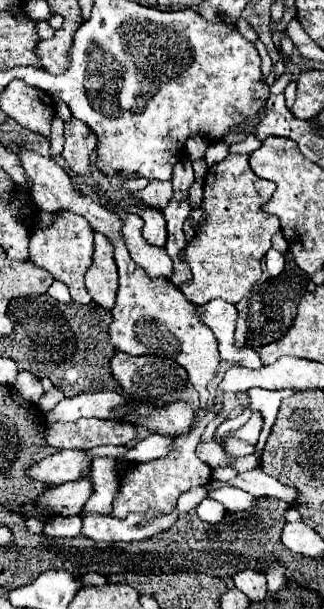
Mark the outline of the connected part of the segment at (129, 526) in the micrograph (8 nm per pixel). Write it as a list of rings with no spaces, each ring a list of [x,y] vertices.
[[[81,512],[81,534],[95,542],[139,542],[159,532],[169,530],[177,522],[177,512],[163,514],[163,518],[147,518],[147,514],[129,514],[127,520],[115,520],[97,512]]]

